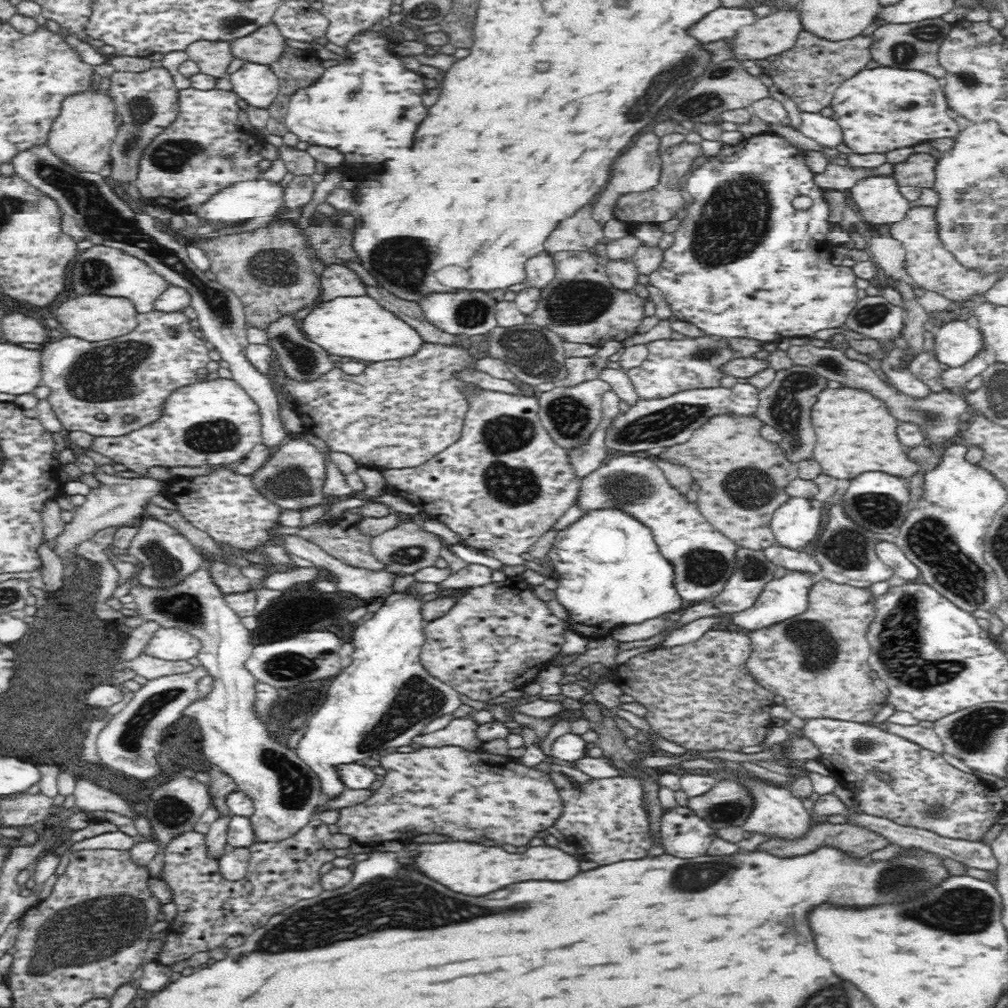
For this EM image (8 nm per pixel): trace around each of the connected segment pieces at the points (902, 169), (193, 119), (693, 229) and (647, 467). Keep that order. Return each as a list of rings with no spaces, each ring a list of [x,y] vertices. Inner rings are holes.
[[[914,153],[906,162],[894,165],[894,177],[901,187],[931,188],[936,182],[939,158],[929,153]]]
[[[190,87],[177,92],[176,118],[150,141],[138,161],[138,172],[133,183],[143,198],[150,198],[154,204],[162,204],[164,198],[170,200],[190,198],[190,204],[204,204],[219,190],[235,182],[262,178],[263,172],[258,164],[263,159],[259,151],[265,139],[246,133],[236,125],[240,114],[238,99],[232,91],[216,88],[196,90]]]
[[[770,132],[749,137],[734,146],[724,145],[718,154],[708,157],[704,164],[700,164],[698,168],[694,168],[690,174],[687,174],[683,188],[686,190],[686,194],[692,196],[694,201],[687,205],[686,218],[680,221],[678,228],[673,232],[674,242],[672,242],[672,246],[663,250],[662,262],[654,272],[647,274],[649,284],[656,286],[662,292],[662,298],[666,300],[670,310],[672,310],[673,319],[694,324],[702,332],[716,337],[752,338],[767,343],[778,342],[780,339],[788,338],[788,336],[812,337],[820,330],[838,328],[845,324],[850,311],[858,302],[857,288],[854,284],[857,276],[853,273],[852,267],[832,266],[824,250],[824,246],[828,246],[828,244],[820,242],[820,240],[825,240],[830,232],[829,206],[824,200],[825,190],[816,186],[814,175],[815,173],[806,162],[805,151],[792,146],[784,137]],[[801,195],[809,196],[813,200],[810,208],[806,210],[792,208],[792,200]]]
[[[630,454],[612,457],[602,465],[602,468],[586,476],[580,485],[578,507],[583,512],[598,510],[599,507],[617,507],[626,513],[633,514],[653,530],[654,540],[658,542],[660,552],[674,567],[674,584],[685,605],[700,603],[708,598],[713,599],[722,590],[734,570],[734,553],[738,546],[706,522],[698,512],[692,497],[682,497],[668,484],[655,461]]]

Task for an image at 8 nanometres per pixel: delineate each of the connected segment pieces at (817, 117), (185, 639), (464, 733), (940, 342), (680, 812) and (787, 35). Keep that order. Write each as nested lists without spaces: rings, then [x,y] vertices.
[[[802,112],[800,118],[802,123],[799,130],[804,136],[818,142],[820,146],[834,150],[836,146],[844,144],[843,130],[836,120],[831,117],[824,117],[820,113]]]
[[[159,628],[142,648],[144,656],[160,660],[187,661],[200,650],[200,642],[177,628]]]
[[[471,715],[455,718],[449,724],[429,734],[418,735],[413,738],[412,748],[438,748],[442,746],[459,746],[470,751],[481,749],[482,742],[475,737],[479,724]]]
[[[952,320],[942,325],[934,338],[938,361],[950,370],[956,370],[987,349],[981,330],[971,320]]]
[[[676,805],[663,812],[659,832],[660,843],[668,854],[678,858],[694,858],[706,855],[716,830],[710,828],[699,816],[687,806]]]
[[[774,10],[756,24],[743,27],[737,37],[728,42],[733,58],[741,62],[747,59],[758,63],[768,56],[776,56],[792,50],[798,34],[805,31],[797,10]]]

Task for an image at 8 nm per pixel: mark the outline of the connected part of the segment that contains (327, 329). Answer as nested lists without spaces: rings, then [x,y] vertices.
[[[342,296],[334,298],[320,308],[316,308],[312,314],[308,314],[300,321],[301,329],[308,334],[308,338],[322,348],[326,348],[330,354],[336,356],[352,356],[358,358],[353,361],[405,361],[404,358],[414,357],[414,354],[425,343],[421,334],[392,312],[384,310],[374,298],[370,296]]]

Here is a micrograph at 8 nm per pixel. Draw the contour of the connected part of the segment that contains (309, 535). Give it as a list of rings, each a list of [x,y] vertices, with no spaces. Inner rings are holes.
[[[344,510],[344,512],[338,513],[335,517],[327,521],[318,521],[310,524],[310,526],[299,525],[296,527],[288,527],[277,524],[275,531],[283,535],[299,536],[315,544],[328,556],[335,558],[335,560],[346,566],[361,568],[362,570],[369,570],[370,572],[388,571],[388,565],[372,554],[370,542],[372,542],[373,536],[360,531],[360,527],[358,527],[358,524],[360,524],[364,518],[365,516],[362,513],[354,514],[354,512],[350,512],[350,510]]]

